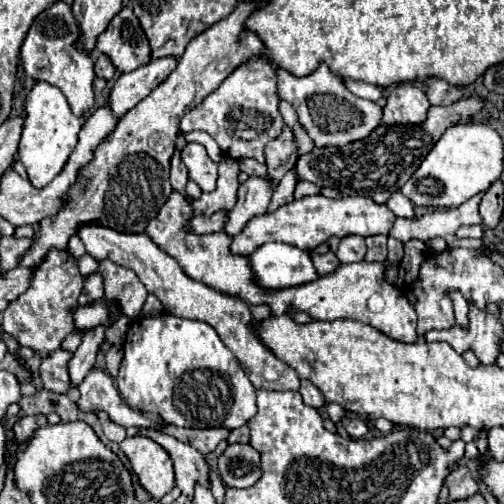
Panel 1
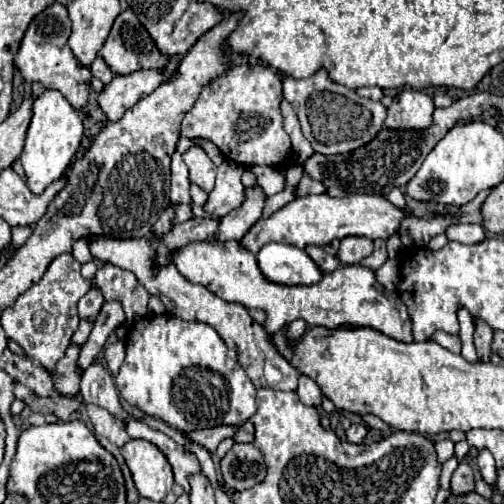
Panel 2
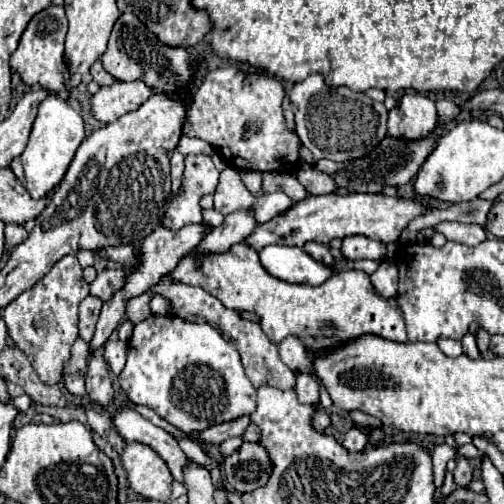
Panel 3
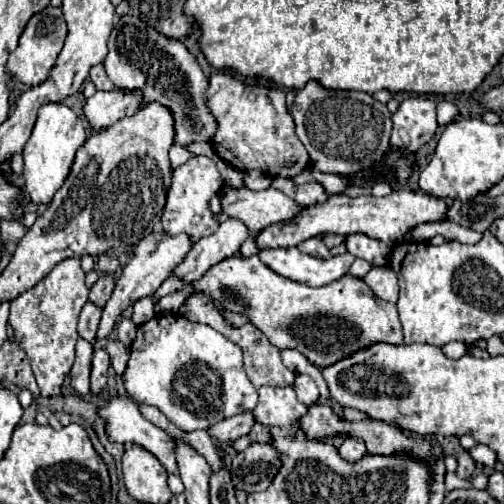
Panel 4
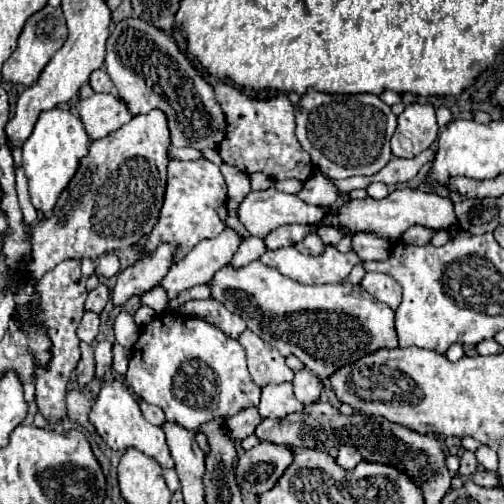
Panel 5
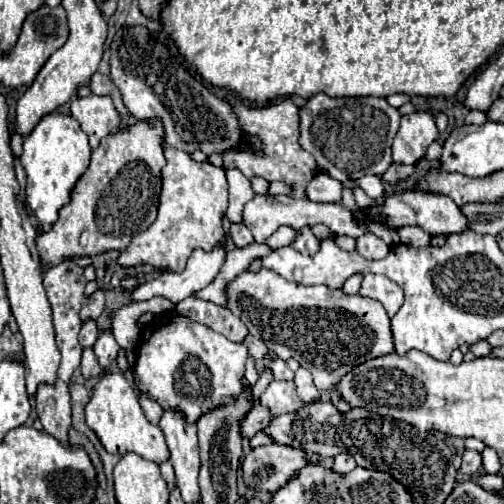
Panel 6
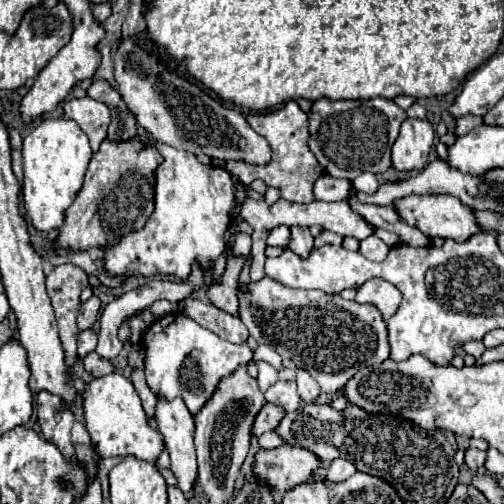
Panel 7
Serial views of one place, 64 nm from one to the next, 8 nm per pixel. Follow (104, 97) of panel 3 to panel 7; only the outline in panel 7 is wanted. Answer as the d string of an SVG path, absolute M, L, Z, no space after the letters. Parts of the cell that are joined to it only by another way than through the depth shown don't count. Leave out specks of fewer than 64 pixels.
M84 96L84 98L70 98L62 104L64 118L74 120L82 132L90 138L90 146L96 152L106 138L106 130L110 124L110 112L104 104Z

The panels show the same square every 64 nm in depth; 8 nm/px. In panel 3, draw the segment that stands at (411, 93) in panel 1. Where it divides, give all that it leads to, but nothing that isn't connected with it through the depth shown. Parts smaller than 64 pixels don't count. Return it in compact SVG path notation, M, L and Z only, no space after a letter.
M406 94L390 112L388 134L392 138L422 140L436 128L436 106L428 96Z

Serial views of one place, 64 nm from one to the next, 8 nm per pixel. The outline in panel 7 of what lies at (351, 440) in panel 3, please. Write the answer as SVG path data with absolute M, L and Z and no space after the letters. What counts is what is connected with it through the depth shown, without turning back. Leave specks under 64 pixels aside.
M336 458L336 460L330 464L324 482L326 482L326 484L338 484L338 482L344 482L346 478L350 478L354 472L356 472L356 468L354 468L352 462L342 460L342 458Z

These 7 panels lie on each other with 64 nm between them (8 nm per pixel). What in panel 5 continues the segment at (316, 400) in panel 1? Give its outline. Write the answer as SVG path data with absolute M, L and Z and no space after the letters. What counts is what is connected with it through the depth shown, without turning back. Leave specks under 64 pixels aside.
M302 368L294 376L294 392L302 404L312 404L320 398L322 384L306 368Z

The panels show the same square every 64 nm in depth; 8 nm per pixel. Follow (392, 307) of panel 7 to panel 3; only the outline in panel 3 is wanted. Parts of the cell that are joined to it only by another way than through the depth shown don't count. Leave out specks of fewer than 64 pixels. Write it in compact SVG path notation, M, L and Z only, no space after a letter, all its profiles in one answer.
M384 260L378 270L374 274L370 274L370 282L374 286L374 290L382 296L382 298L394 298L396 290L398 290L398 268L394 262Z

